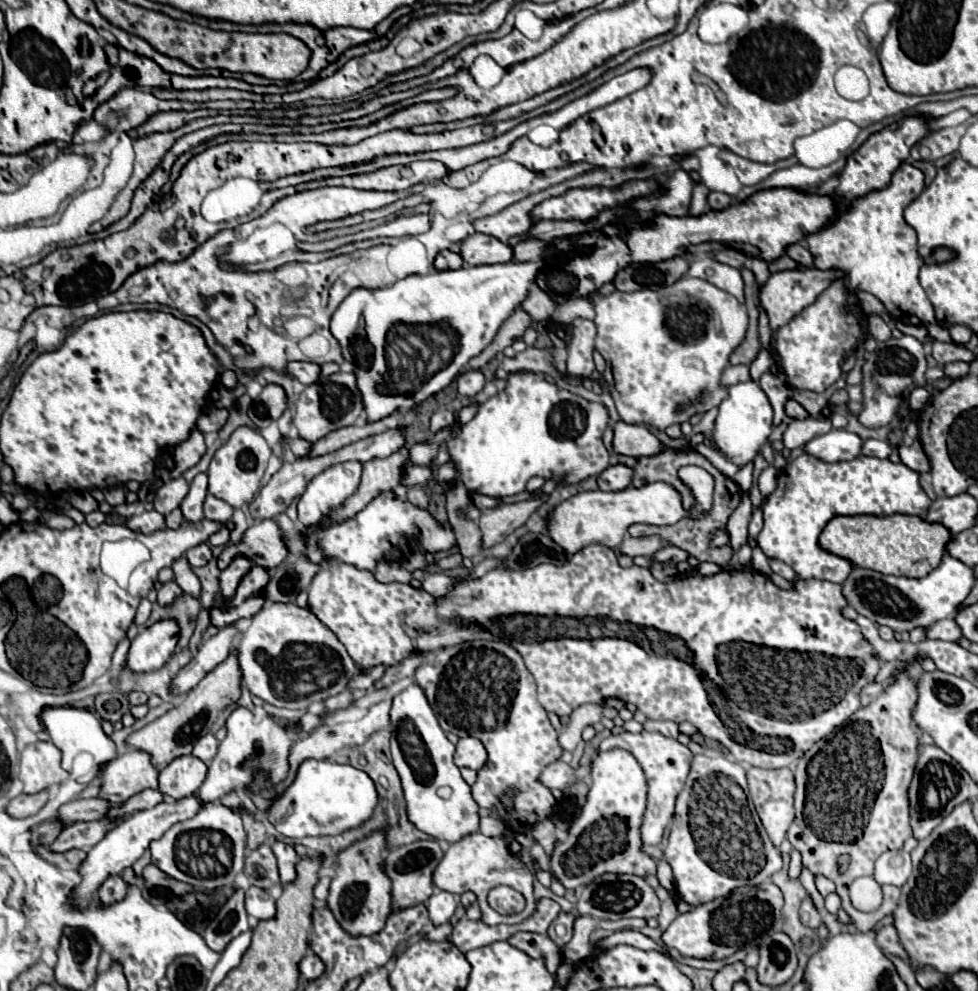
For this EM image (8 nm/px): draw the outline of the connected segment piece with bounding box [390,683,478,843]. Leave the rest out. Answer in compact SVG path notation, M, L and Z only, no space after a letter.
M412 683L392 699L390 721L394 735L392 761L402 779L410 821L434 839L446 839L450 843L478 831L478 805L452 759L454 745L440 729L422 687Z

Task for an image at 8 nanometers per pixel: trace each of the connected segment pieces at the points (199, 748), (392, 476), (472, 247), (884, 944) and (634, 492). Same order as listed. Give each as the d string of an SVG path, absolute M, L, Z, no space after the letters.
M204 735L204 737L194 745L192 755L198 757L198 759L202 759L204 763L210 763L210 761L214 759L216 751L218 751L218 741L216 741L216 737L214 737L214 735Z
M402 447L402 451L396 451L394 455L386 459L370 459L370 463L364 463L362 483L358 491L342 505L338 511L332 513L336 521L354 517L360 509L366 507L370 499L378 495L378 491L390 491L398 487L404 479L406 465L410 463L410 449Z
M472 233L462 241L460 255L468 265L492 265L508 263L514 259L514 249L508 243L494 239L492 235Z
M882 923L876 927L876 943L886 951L886 953L892 953L892 955L898 955L900 959L906 959L906 951L902 949L900 941L898 941L898 935L896 935L896 929L890 925L890 923Z
M648 483L640 489L626 487L618 493L606 493L606 491L588 491L578 493L562 503L558 503L552 511L546 515L548 535L554 543L558 543L564 551L576 553L586 545L598 543L614 549L622 543L626 529L634 523L646 523L646 525L674 525L686 515L680 495L676 489L672 489L666 483Z

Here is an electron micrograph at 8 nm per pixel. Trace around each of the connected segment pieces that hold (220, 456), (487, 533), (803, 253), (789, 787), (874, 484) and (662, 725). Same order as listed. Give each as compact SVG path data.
M238 427L230 439L214 453L214 459L210 463L210 469L208 469L208 491L230 503L234 509L242 507L244 503L248 503L250 499L254 499L258 487L260 487L260 481L262 481L262 475L266 471L266 463L272 455L272 449L268 447L266 439L252 427Z
M530 499L512 505L498 505L488 509L480 517L480 531L482 531L482 547L488 549L496 543L502 543L516 527L520 527L542 503L544 499Z
M792 243L790 247L786 247L786 255L792 257L796 263L804 265L804 267L812 267L812 255L806 247L798 245L798 243Z
M750 767L746 771L748 777L748 787L750 787L750 797L754 801L754 807L760 815L760 821L764 829L768 831L772 843L780 847L780 843L786 837L786 831L794 819L794 775L790 769L758 769Z
M804 453L780 471L776 489L764 497L764 529L756 541L768 557L778 557L802 579L814 577L844 583L846 575L854 571L854 565L848 559L822 549L818 543L818 537L830 519L840 515L890 517L896 513L926 517L930 503L932 501L920 487L920 475L904 463L866 455L848 463L826 463Z
M646 721L644 723L644 729L646 731L658 731L658 733L662 733L662 735L666 735L666 737L678 737L680 735L680 731L678 731L678 725L674 723L674 721Z

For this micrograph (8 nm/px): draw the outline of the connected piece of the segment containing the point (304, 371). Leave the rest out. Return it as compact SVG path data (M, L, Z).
M294 361L294 363L288 363L288 371L292 377L296 377L304 385L310 385L310 383L314 383L314 379L320 377L320 365L316 365L316 363Z

